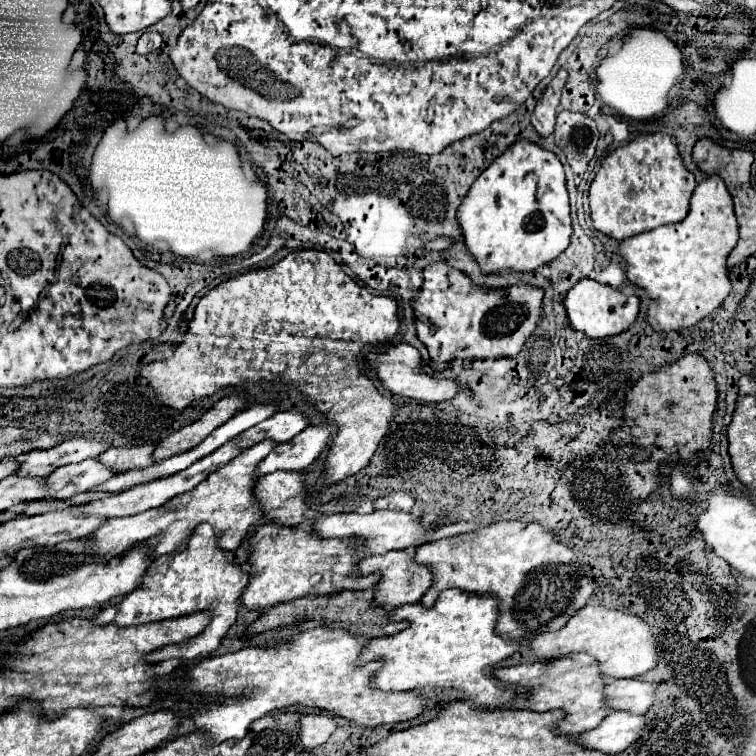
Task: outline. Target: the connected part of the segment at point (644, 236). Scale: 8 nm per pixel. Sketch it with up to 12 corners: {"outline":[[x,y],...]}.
{"outline":[[720,176],[688,216],[620,242],[654,330],[710,316],[732,292],[738,220]]}

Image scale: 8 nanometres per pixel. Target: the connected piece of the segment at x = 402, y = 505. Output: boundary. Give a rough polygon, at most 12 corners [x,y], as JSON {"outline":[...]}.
{"outline":[[390,492],[374,502],[376,508],[410,510],[408,492]]}

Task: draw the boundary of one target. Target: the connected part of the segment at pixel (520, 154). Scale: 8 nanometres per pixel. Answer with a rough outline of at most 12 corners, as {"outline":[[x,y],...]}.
{"outline":[[514,142],[458,222],[486,274],[532,272],[572,236],[562,162]]}

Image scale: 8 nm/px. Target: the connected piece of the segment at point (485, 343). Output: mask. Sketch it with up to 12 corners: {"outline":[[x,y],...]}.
{"outline":[[426,266],[414,312],[434,370],[516,356],[540,324],[542,288],[484,288]]}

